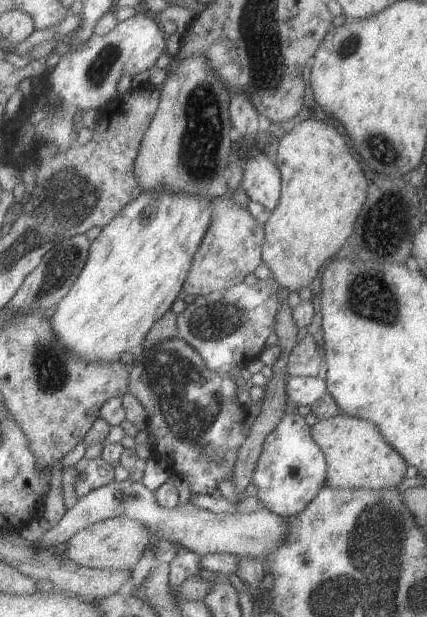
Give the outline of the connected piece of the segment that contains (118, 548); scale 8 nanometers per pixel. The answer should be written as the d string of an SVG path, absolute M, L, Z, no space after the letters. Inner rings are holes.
M119 517L101 521L77 533L65 547L66 555L81 566L105 570L133 569L143 557L152 534L136 520Z

